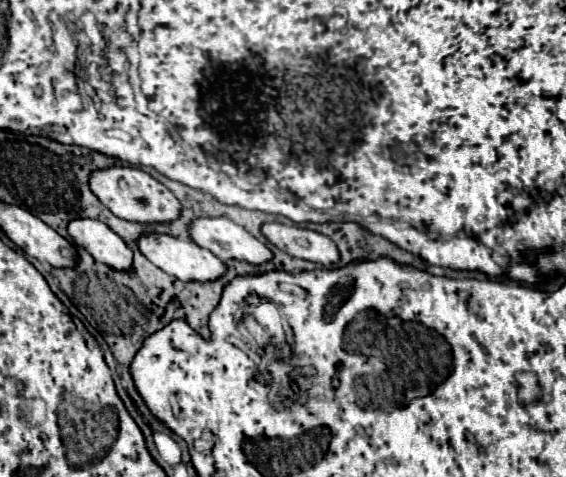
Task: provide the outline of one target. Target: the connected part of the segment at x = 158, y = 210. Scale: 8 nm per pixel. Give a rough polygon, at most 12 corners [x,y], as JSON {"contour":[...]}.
{"contour":[[134,166],[90,172],[90,190],[118,218],[180,214],[176,196]]}

